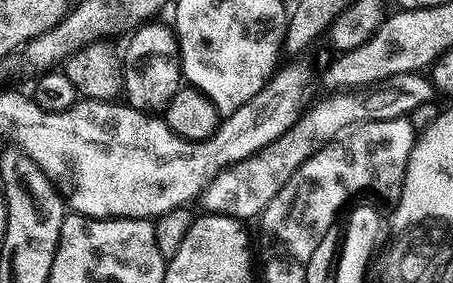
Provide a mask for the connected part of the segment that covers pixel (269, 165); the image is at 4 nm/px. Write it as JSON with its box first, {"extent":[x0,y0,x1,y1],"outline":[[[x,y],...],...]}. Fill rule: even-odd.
{"extent":[201,72,436,220],"outline":[[[419,72],[392,77],[367,92],[336,92],[326,97],[311,110],[309,107],[288,133],[277,138],[270,146],[265,146],[261,154],[253,154],[230,169],[219,172],[202,192],[201,209],[239,220],[258,218],[272,204],[273,198],[284,188],[289,178],[298,171],[300,164],[320,152],[329,142],[368,121],[405,118],[424,104],[435,101],[436,91],[429,77]]]}

